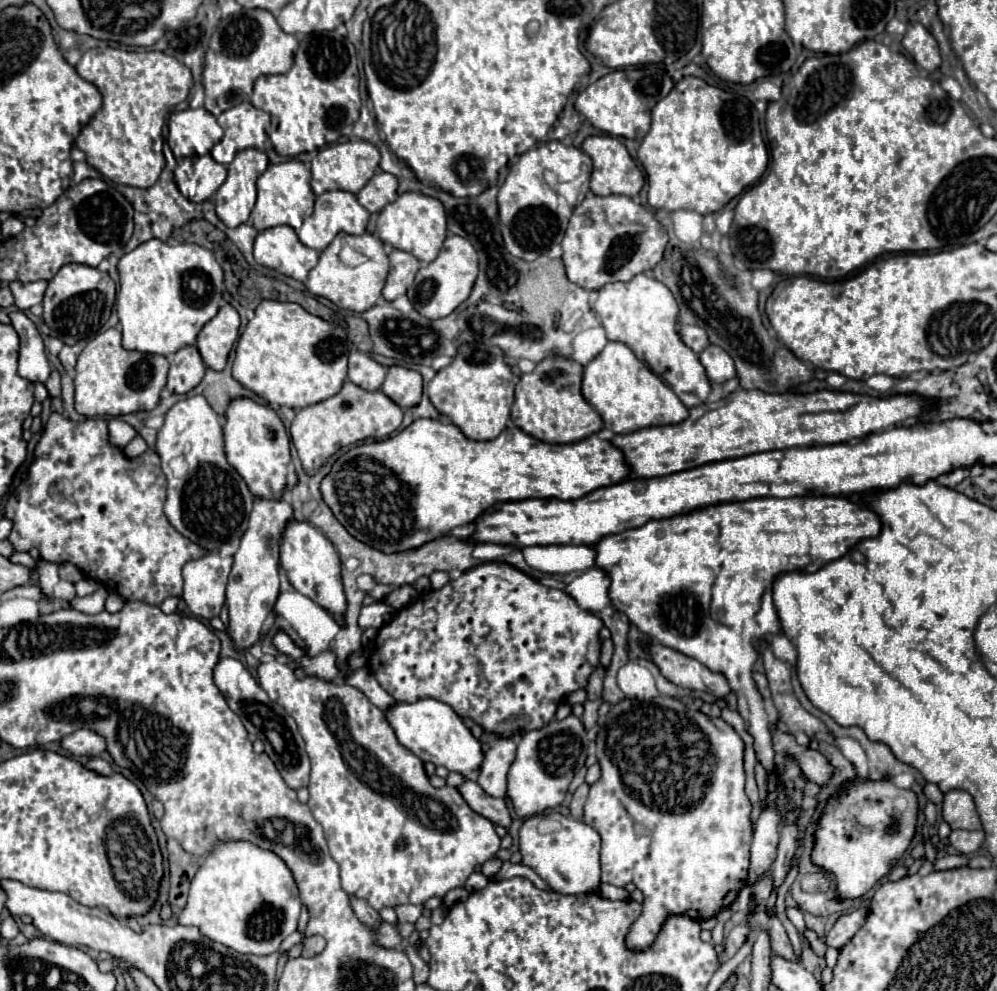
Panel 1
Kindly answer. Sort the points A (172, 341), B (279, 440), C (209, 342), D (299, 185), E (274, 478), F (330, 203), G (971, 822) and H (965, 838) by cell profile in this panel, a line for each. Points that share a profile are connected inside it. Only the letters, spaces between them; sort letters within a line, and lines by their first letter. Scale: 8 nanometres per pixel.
A
B E
C
D
F
G
H

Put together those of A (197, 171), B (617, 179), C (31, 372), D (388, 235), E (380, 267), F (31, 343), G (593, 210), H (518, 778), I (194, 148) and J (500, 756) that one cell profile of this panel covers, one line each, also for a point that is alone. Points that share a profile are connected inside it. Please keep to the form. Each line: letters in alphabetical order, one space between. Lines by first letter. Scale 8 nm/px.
A
B
C F
D
E
G
H
I
J

